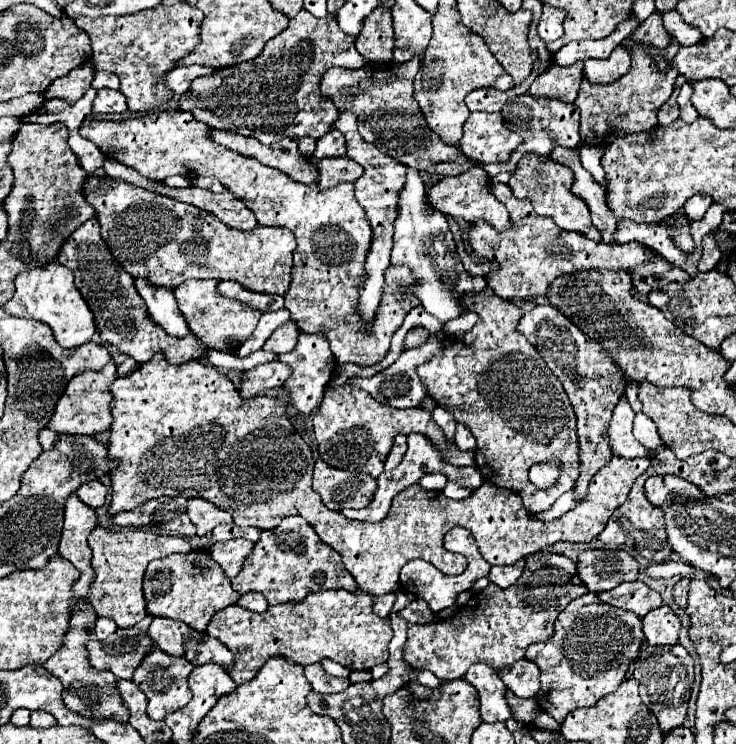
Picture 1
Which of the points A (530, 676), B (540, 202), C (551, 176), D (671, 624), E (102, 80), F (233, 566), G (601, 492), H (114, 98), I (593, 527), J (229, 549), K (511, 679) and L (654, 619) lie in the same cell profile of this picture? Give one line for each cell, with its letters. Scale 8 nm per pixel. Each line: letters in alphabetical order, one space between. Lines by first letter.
A K
B C
D L
E
F J
G I
H

